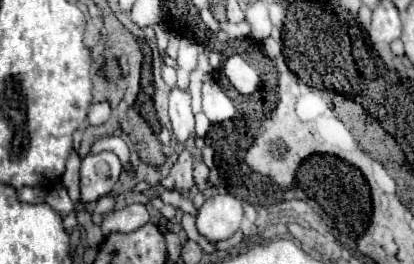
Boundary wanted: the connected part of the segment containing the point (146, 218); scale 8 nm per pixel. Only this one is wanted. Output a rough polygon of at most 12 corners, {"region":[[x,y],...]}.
{"region":[[142,203],[108,213],[104,235],[130,233],[152,221]]}

